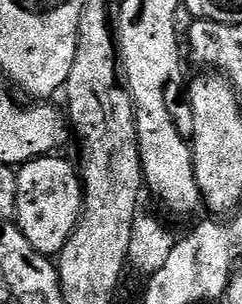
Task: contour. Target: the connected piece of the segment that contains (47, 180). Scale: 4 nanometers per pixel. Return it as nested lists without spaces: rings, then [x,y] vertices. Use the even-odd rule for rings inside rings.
[[[65,156],[33,158],[17,170],[16,224],[36,252],[48,256],[60,254],[67,240],[71,240],[77,221],[81,219],[81,210],[85,207],[85,189],[81,186],[78,167],[61,157]]]

